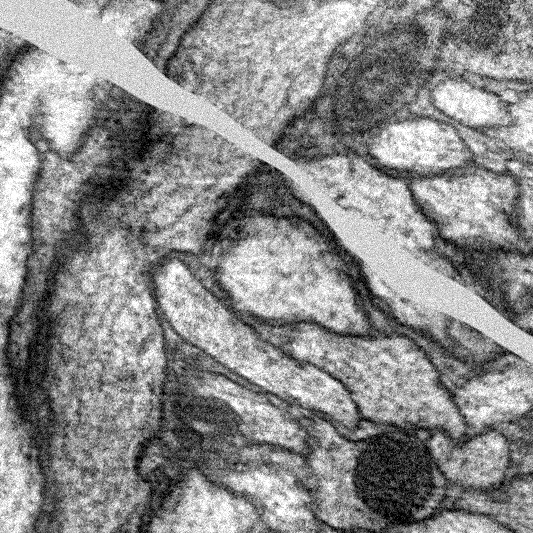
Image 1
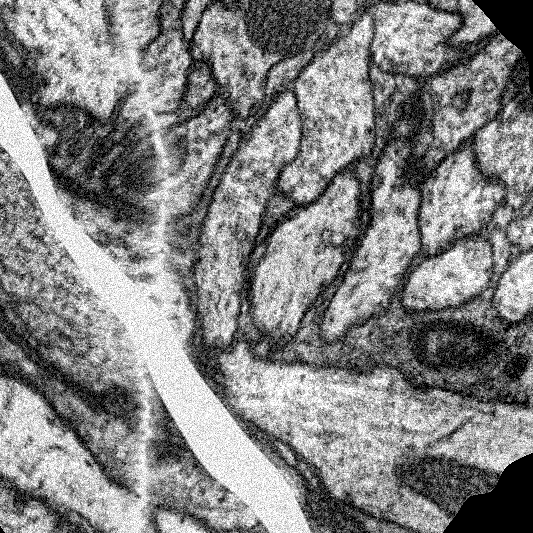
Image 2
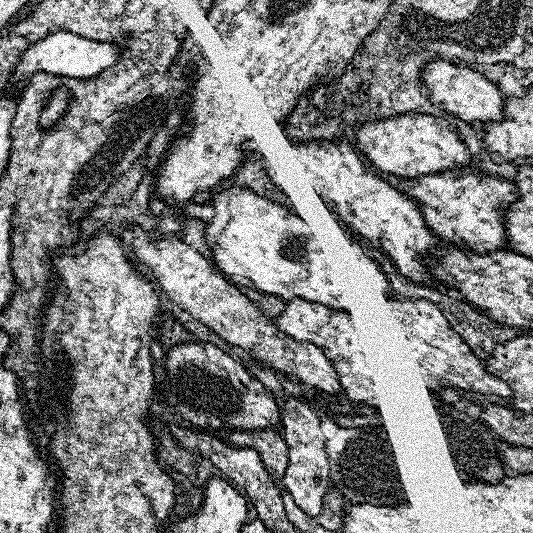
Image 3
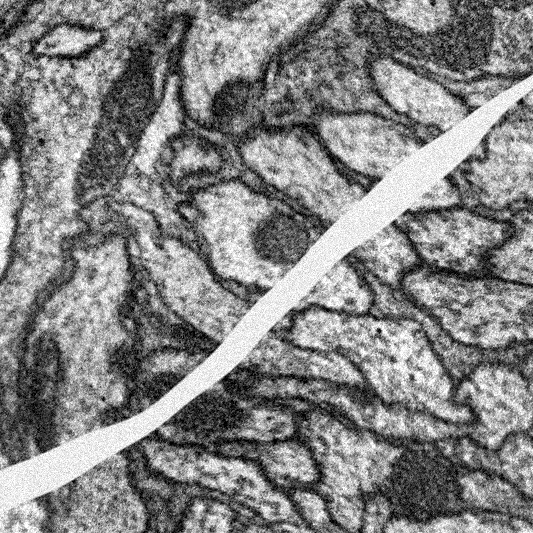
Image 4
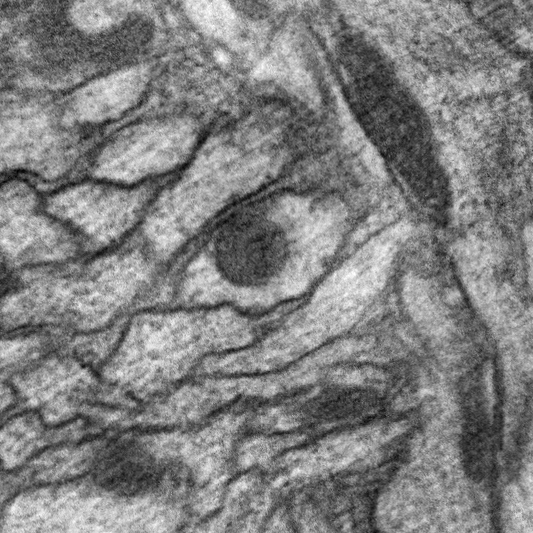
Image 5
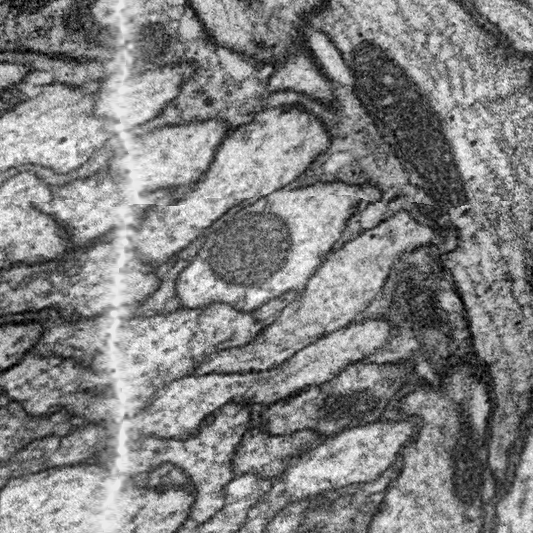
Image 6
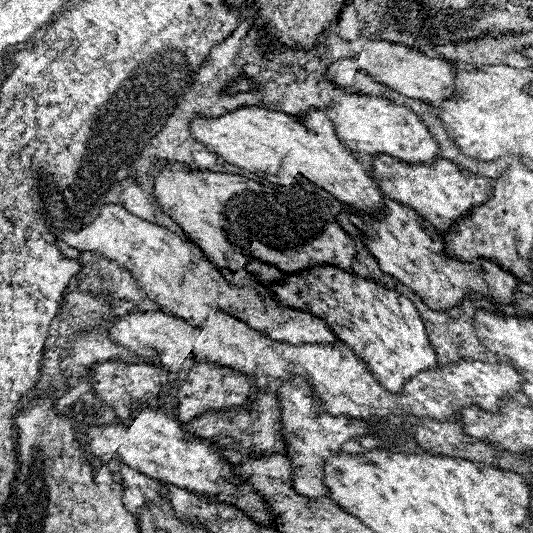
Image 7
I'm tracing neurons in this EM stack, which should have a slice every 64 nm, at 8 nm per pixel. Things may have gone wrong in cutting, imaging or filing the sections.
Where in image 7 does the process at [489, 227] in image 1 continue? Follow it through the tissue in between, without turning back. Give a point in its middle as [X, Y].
[440, 192]

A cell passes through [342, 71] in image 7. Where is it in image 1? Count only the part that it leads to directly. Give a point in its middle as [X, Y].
[479, 109]

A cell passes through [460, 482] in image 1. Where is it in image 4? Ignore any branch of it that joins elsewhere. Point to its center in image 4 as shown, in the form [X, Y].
[524, 464]

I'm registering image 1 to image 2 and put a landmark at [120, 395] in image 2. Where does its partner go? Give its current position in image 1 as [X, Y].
[86, 246]

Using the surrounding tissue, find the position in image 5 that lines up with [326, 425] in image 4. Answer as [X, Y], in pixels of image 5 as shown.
[220, 419]

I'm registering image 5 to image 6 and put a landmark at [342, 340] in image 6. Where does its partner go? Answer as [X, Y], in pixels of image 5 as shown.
[348, 344]

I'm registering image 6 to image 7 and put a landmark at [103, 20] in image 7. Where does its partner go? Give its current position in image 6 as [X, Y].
[436, 22]

